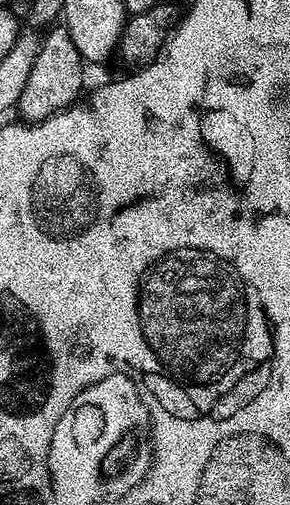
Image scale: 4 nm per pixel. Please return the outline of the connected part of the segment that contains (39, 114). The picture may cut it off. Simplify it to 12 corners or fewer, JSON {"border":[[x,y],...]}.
{"border":[[67,27],[41,38],[18,104],[49,119],[85,90],[85,60]]}

